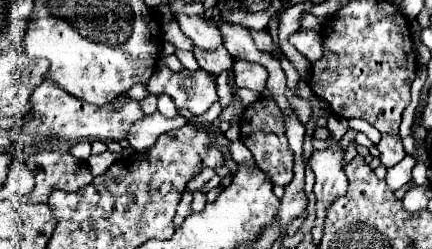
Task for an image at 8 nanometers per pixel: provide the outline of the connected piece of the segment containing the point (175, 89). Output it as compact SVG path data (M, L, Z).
M160 61L152 79L148 81L148 91L154 95L160 95L162 91L168 93L178 109L188 109L194 115L206 113L218 99L216 81L206 71L182 69L178 73L172 73Z

